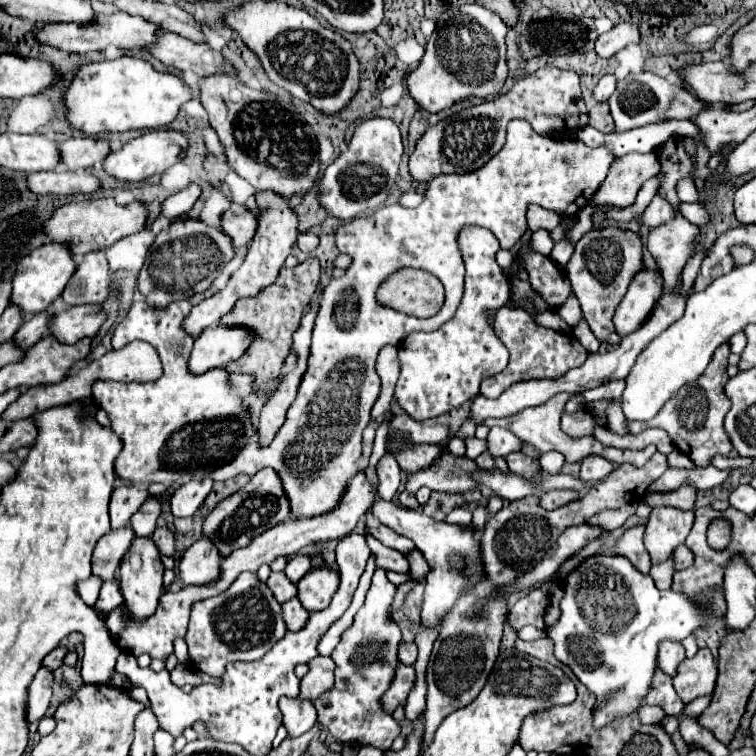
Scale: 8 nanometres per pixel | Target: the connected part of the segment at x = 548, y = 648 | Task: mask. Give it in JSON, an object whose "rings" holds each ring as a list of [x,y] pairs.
{"rings":[[[521,638],[515,640],[515,648],[533,656],[533,658],[539,658],[539,660],[545,660],[545,662],[553,662],[555,666],[559,668],[565,668],[565,664],[561,664],[555,656],[553,656],[553,640],[549,638],[541,638],[541,640],[531,640],[531,642],[525,642]]]}

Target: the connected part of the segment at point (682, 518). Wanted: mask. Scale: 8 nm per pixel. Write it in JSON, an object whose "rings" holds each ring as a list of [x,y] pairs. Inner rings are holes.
{"rings":[[[653,508],[645,524],[645,548],[651,554],[651,562],[659,564],[667,560],[673,550],[685,542],[693,526],[693,512],[677,508]]]}

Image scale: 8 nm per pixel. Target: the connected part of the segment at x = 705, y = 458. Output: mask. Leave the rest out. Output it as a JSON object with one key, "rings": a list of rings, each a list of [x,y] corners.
{"rings":[[[729,344],[719,346],[715,350],[715,356],[709,362],[707,370],[697,378],[695,384],[681,388],[671,400],[667,400],[663,404],[663,410],[653,420],[649,420],[649,422],[637,422],[637,420],[627,422],[629,432],[639,434],[641,430],[645,430],[649,426],[663,428],[671,436],[675,446],[683,454],[687,454],[695,462],[695,466],[699,466],[699,468],[705,468],[715,454],[735,458],[737,450],[733,448],[727,432],[723,430],[723,418],[725,418],[725,414],[727,414],[727,410],[731,406],[729,398],[723,392],[725,382],[729,380],[729,376],[727,376],[727,356],[729,356],[729,352],[731,352]]]}

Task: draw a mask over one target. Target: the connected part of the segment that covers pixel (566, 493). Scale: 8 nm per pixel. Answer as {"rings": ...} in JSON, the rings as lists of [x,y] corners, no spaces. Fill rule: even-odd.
{"rings":[[[553,490],[553,492],[545,492],[539,498],[539,502],[541,502],[541,508],[553,510],[553,508],[559,508],[559,506],[563,506],[567,502],[577,500],[577,498],[579,498],[579,494],[573,492],[573,490]]]}

